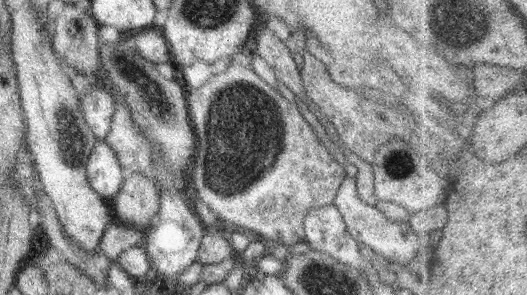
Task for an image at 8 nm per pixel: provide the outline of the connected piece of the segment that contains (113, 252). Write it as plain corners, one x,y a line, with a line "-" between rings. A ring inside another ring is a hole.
115,221
105,229
99,251
111,262
116,263
120,253
137,246
142,237
149,233
150,228
136,229

